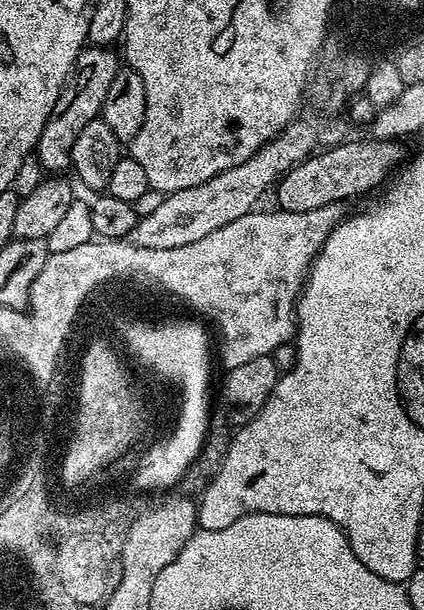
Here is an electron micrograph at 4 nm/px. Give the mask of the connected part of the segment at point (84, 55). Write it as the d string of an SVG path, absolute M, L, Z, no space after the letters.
M85 46L78 53L78 57L72 66L72 74L60 88L60 96L54 105L54 109L48 114L46 125L40 134L40 140L34 148L35 158L39 159L40 166L48 173L60 173L63 167L67 168L72 162L72 146L82 133L85 125L97 118L103 112L106 92L110 90L110 81L122 70L121 60L112 52L111 46L94 47Z

